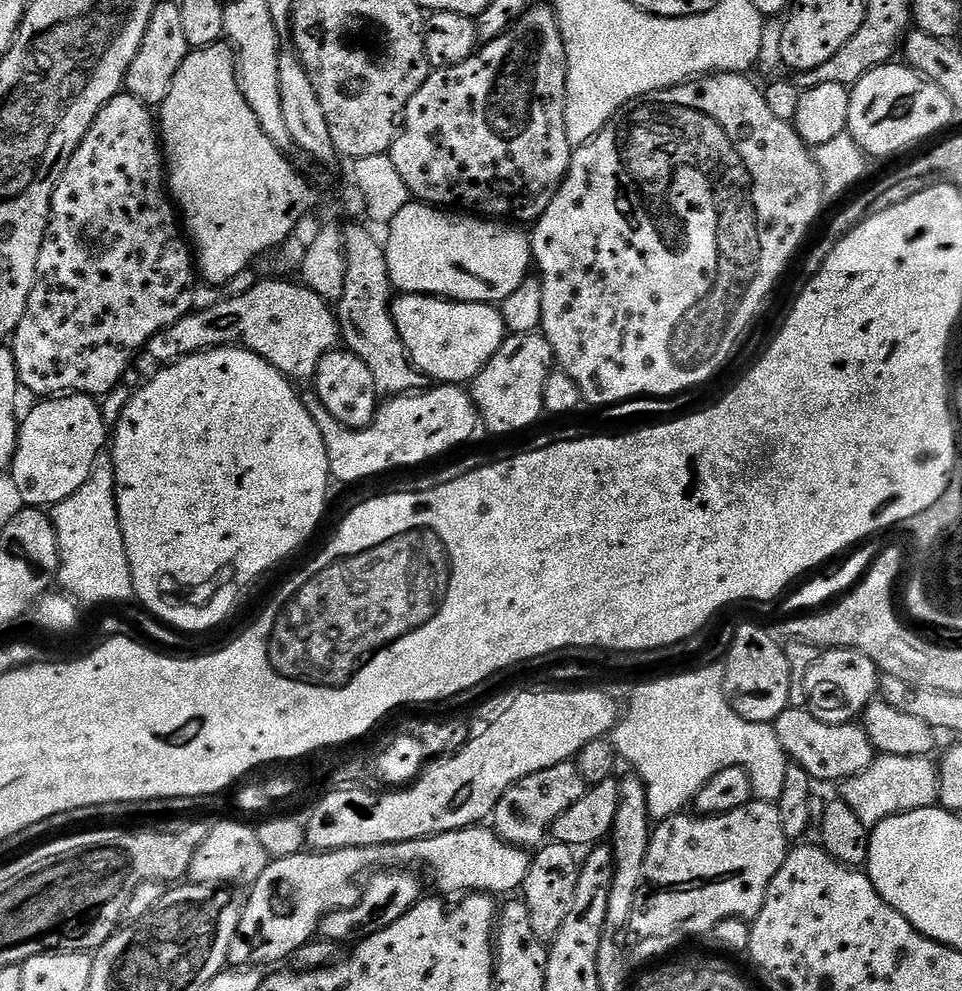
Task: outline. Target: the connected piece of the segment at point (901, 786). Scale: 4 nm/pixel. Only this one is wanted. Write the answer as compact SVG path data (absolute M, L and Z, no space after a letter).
M877 755L871 766L857 776L843 781L842 799L871 830L886 818L919 808L931 808L940 798L940 774L927 756Z

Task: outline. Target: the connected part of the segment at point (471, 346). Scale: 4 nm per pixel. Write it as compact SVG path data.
M397 295L392 301L392 317L395 318L398 332L408 351L408 357L412 359L412 365L418 369L421 376L437 385L464 386L475 380L476 375L486 366L486 362L490 362L490 358L498 354L498 350L509 335L499 307L491 304L475 304L465 300L449 300L442 296Z

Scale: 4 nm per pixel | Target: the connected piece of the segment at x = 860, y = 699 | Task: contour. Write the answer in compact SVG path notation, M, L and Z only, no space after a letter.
M829 648L821 651L818 662L806 674L809 712L822 722L851 724L863 717L864 711L881 695L882 670L857 648Z

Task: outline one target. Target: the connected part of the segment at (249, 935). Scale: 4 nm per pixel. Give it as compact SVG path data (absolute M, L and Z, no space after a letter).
M473 826L470 828L459 828L453 832L443 832L437 836L424 836L421 840L407 840L406 842L398 842L397 844L379 844L378 846L366 846L365 848L335 848L329 852L305 850L294 854L290 858L272 860L266 866L266 870L262 872L262 876L251 885L250 891L252 891L252 893L249 894L248 900L246 896L246 903L243 905L240 913L238 930L235 932L234 942L231 943L231 948L228 951L228 964L233 967L265 966L264 964L276 964L279 960L286 959L287 956L295 957L300 949L317 935L320 923L323 922L331 912L336 912L339 908L349 908L360 901L360 893L362 891L360 883L369 875L370 870L398 867L412 870L417 867L415 864L421 864L422 867L429 868L429 870L432 871L433 878L436 879L437 886L444 892L460 892L456 894L497 894L496 892L512 892L508 894L516 894L523 889L524 883L526 882L526 874L530 874L532 856L529 855L525 849L521 848L519 844L511 844L502 839L500 835L496 833L495 827Z

